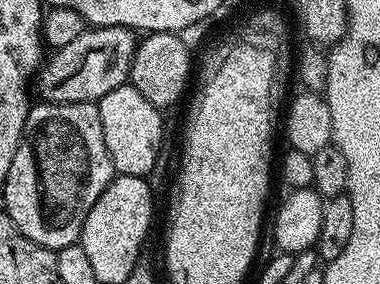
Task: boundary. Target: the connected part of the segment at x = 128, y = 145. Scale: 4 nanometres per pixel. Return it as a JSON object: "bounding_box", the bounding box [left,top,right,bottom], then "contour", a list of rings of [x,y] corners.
{"bounding_box":[96,82,163,177],"contour":[[[129,82],[121,84],[116,90],[108,90],[108,94],[104,94],[104,98],[96,103],[100,126],[104,130],[104,146],[114,164],[115,173],[120,176],[149,177],[162,152],[163,113]]]}

